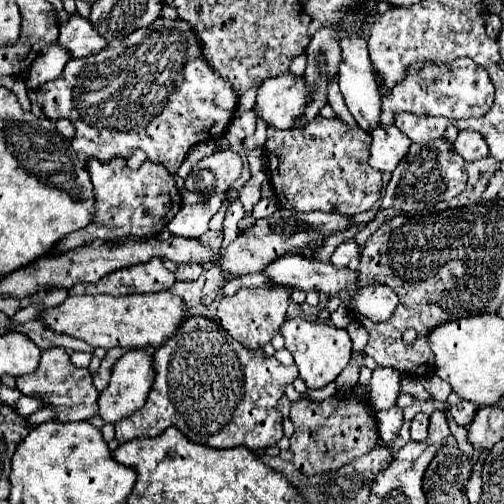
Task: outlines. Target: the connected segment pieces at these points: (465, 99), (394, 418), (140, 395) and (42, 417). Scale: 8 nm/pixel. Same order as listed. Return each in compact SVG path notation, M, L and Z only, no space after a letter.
M467 58L455 60L455 64L443 64L435 66L431 62L425 62L423 66L413 66L409 70L407 80L399 82L393 92L379 90L383 96L383 118L381 124L389 126L393 124L393 112L415 112L415 114L433 114L433 116L447 116L447 118L477 118L489 112L493 106L493 84L487 76L487 72L477 66L475 62L469 62Z
M391 406L387 412L377 412L377 426L379 426L379 436L385 444L393 442L395 434L399 432L403 424L403 414L399 406Z
M127 350L113 367L113 374L111 374L111 382L107 386L105 392L101 392L99 396L99 416L105 422L119 422L121 418L131 416L131 412L137 412L145 400L147 394L153 386L155 380L155 370L153 370L153 354L147 350Z
M46 406L27 417L27 424L30 428L54 418L56 412L50 406Z

